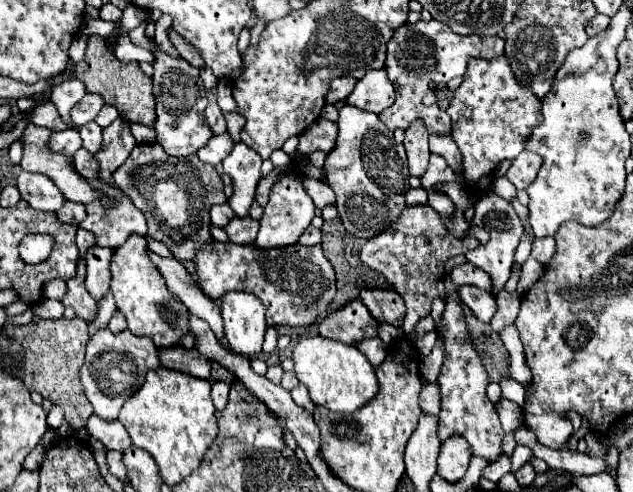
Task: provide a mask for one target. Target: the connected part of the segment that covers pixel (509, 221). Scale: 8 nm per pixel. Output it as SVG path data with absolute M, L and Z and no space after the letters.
M488 193L486 197L482 197L478 203L476 203L476 215L472 219L474 225L480 225L484 227L488 233L490 233L490 241L486 245L478 245L476 249L468 251L466 253L466 259L476 265L476 267L482 267L492 279L494 279L494 285L496 289L502 289L504 283L508 281L510 277L510 267L514 263L514 253L516 253L516 247L520 243L520 237L524 233L524 227L514 211L514 207L504 201L502 197L498 197L496 193Z

